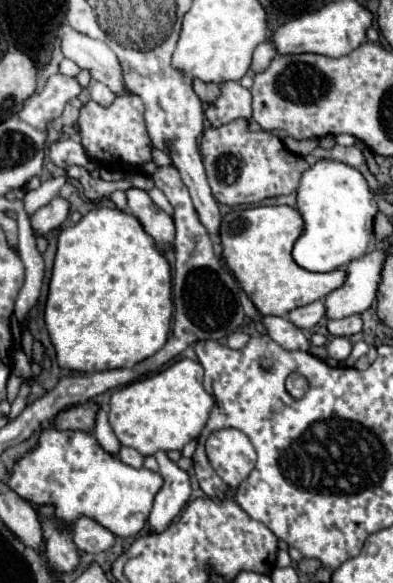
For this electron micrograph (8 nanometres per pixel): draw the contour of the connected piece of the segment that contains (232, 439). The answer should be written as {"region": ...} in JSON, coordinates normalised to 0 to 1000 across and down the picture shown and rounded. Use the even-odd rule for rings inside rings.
{"region":[[[552,736],[527,750],[527,784],[547,811],[598,842],[598,835],[644,808],[649,770],[608,736]]]}

